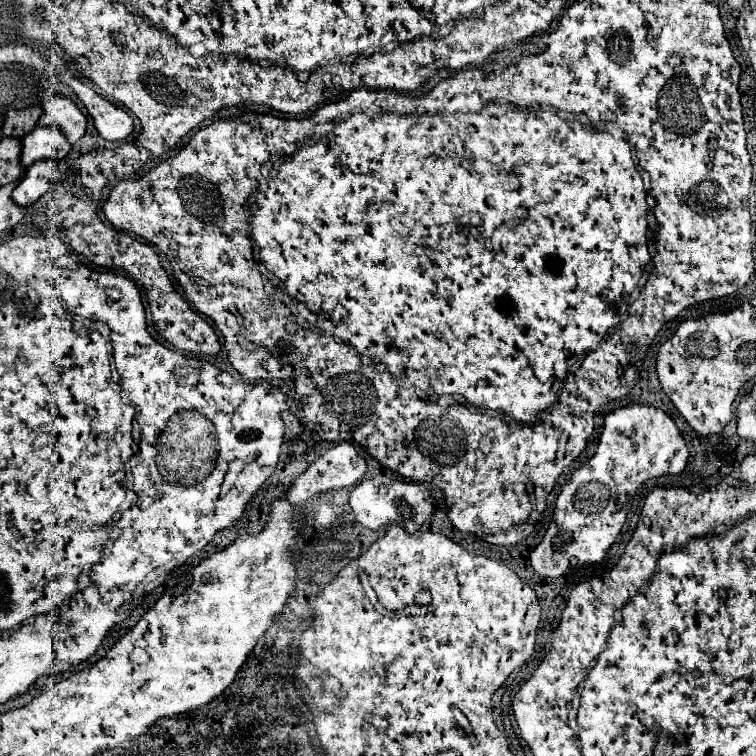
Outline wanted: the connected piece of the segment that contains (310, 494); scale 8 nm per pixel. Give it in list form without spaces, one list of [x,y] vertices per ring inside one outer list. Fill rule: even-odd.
[[[338,442],[334,448],[330,448],[326,454],[322,454],[316,462],[308,466],[308,470],[294,480],[294,484],[288,490],[288,500],[296,506],[304,506],[308,500],[312,500],[318,492],[334,490],[334,488],[354,488],[368,472],[368,462],[352,442]]]

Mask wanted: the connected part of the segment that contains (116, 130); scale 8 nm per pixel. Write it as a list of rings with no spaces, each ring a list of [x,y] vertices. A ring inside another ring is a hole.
[[[70,76],[68,84],[76,92],[76,96],[84,102],[86,110],[94,118],[94,126],[100,132],[102,138],[122,142],[128,140],[134,134],[134,120],[132,116],[120,108],[96,94],[92,88],[86,88],[86,84],[78,76]]]

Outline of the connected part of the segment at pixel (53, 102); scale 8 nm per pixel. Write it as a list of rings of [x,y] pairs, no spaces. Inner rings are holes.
[[[54,96],[44,104],[44,114],[38,120],[38,126],[56,126],[66,134],[70,144],[74,144],[86,132],[86,116],[70,98]]]

